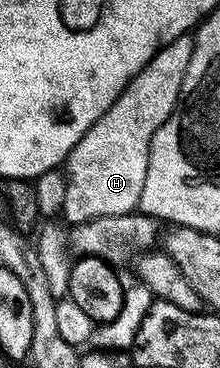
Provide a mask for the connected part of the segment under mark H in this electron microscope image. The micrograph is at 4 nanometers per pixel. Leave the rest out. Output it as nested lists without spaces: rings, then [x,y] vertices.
[[[185,36],[166,44],[124,85],[114,104],[110,104],[102,117],[84,133],[82,140],[74,144],[62,166],[66,180],[62,211],[65,223],[131,214],[139,207],[142,188],[146,184],[152,138],[174,112],[191,55],[191,37]]]

